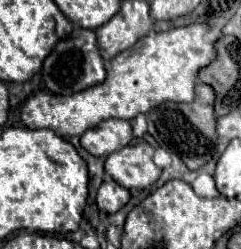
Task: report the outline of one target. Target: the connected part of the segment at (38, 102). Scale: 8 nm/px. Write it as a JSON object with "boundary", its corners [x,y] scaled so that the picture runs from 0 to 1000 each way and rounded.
{"boundary":[[[855,96],[747,104],[656,137],[622,129],[548,193],[440,241],[440,289],[456,289],[456,305],[440,305],[423,337],[290,386],[232,386],[207,369],[124,386],[83,434],[91,498],[108,514],[207,514],[241,546],[290,554],[340,546],[357,522],[448,474],[548,482],[581,450],[614,450],[672,410],[797,410],[822,281],[896,233],[888,177],[846,161],[855,129]]]}

